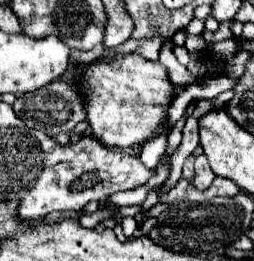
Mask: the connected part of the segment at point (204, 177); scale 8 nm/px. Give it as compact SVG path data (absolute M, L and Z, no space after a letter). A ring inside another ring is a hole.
M199 155L195 159L195 181L193 181L193 185L203 191L203 189L207 189L211 185L213 179L215 179L215 173L209 169L207 157L205 155Z

